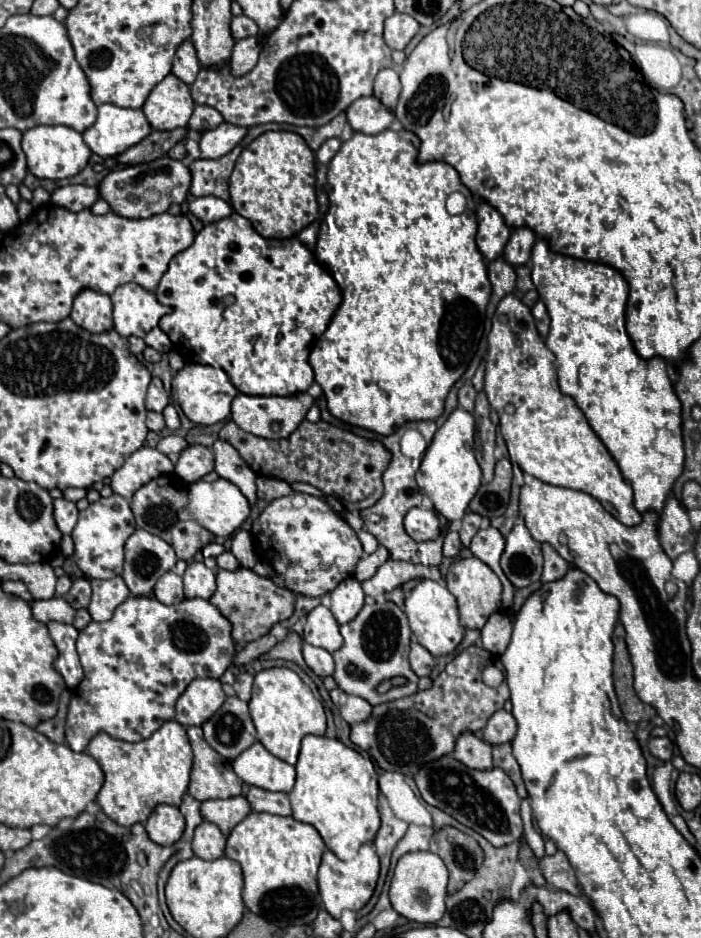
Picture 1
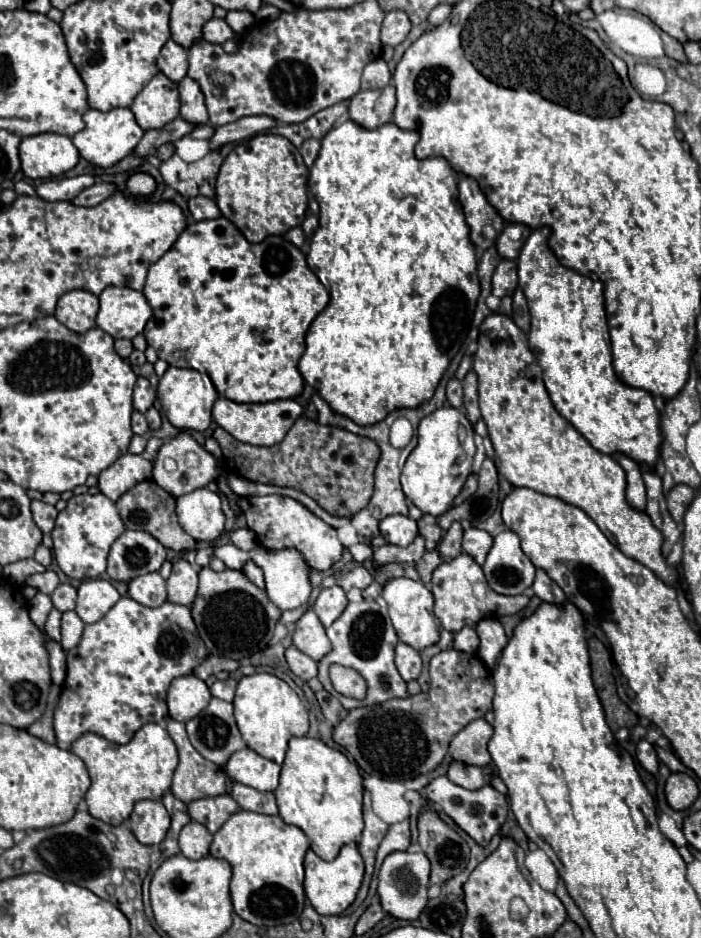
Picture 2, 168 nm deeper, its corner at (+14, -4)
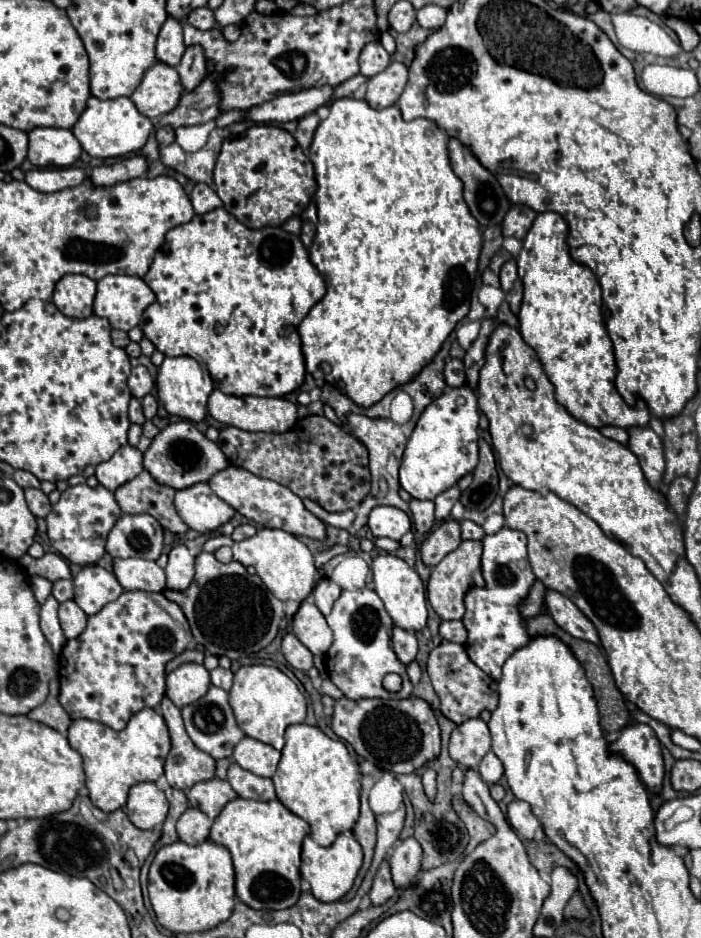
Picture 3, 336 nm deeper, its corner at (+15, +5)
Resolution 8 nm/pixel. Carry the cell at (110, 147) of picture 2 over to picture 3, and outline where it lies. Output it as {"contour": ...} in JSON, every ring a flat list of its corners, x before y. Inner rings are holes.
{"contour":[[90,97,84,113,72,127,72,133,80,141,82,149,90,157,102,157,102,159,122,157,122,155,142,149,150,131,152,131,152,121,148,117,144,117,128,97,106,99,106,101]]}

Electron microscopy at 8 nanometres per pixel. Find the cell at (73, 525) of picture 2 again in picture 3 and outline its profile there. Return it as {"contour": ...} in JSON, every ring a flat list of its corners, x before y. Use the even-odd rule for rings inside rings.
{"contour":[[76,485,68,487,60,501,52,507,52,511,46,517,48,523,48,539,52,547,70,563,74,565,94,565,102,559,106,537,112,529,112,525,120,519,122,511,114,499,114,493,106,487,88,487,88,485]]}

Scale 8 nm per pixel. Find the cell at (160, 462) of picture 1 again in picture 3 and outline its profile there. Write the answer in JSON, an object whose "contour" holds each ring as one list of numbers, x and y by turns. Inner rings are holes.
{"contour":[[122,445,108,461,96,467,96,479,110,491,116,491,126,481,142,473,142,453,132,445]]}

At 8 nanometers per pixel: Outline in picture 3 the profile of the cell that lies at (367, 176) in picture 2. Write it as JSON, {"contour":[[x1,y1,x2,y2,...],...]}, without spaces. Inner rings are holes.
{"contour":[[336,99,330,105,328,119,320,121,314,141,310,145,310,161,314,165,314,177,318,183,318,189,314,194,314,202,318,205,318,225,312,245,310,245,310,261,318,267,318,271,326,279,326,295,322,301,318,301,310,313,304,317,304,321,298,327,300,339,302,339,302,353,306,371,316,381,330,381,336,385,336,389,352,399,360,407,372,407,378,403,386,393,392,389,406,385,412,381,442,349,442,343,446,337,454,331,458,321,462,321,468,315,470,309,470,293,476,279,476,267,478,267,478,255,482,247,482,235,478,221,470,215,468,205,462,197,462,181,456,177,456,173,450,167,448,159,448,135,436,127,436,123,428,119,414,119,404,121,400,115,400,109,396,105,386,109,372,109,366,101,358,99]]}

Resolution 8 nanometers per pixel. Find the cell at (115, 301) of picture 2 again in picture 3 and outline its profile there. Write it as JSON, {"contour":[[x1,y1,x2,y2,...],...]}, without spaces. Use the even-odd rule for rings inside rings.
{"contour":[[106,275,98,281,94,315,108,319,112,329,130,331,154,299,152,289,140,277]]}

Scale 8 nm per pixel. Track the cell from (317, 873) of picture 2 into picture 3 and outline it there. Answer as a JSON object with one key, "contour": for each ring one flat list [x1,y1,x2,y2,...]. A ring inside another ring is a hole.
{"contour":[[340,833,330,847,320,847,310,837,302,843,302,879,310,883,310,891,318,901,340,901,354,885,358,869,362,865,362,847,352,833]]}

